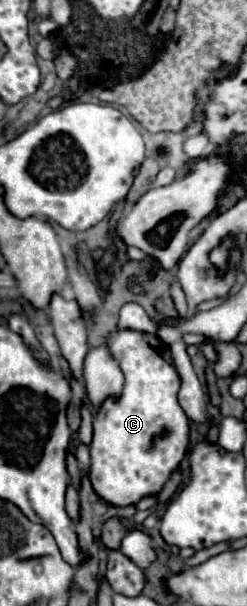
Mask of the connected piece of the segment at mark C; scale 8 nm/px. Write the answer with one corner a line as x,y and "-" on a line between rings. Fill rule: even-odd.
120,329
110,335
108,347
124,371
126,383
124,383
120,399
104,401
98,415
94,417
94,437
90,443
92,461
90,461
88,477
98,497
102,497
106,503
114,507
126,507
126,505
136,505
142,497
156,495
164,487
172,471
178,467
178,463
186,455
190,425
176,397
180,389
180,377
172,365
166,345
162,345
156,335
148,335
148,333
140,333
132,329
-
162,429
168,429
164,437
156,437
158,431

